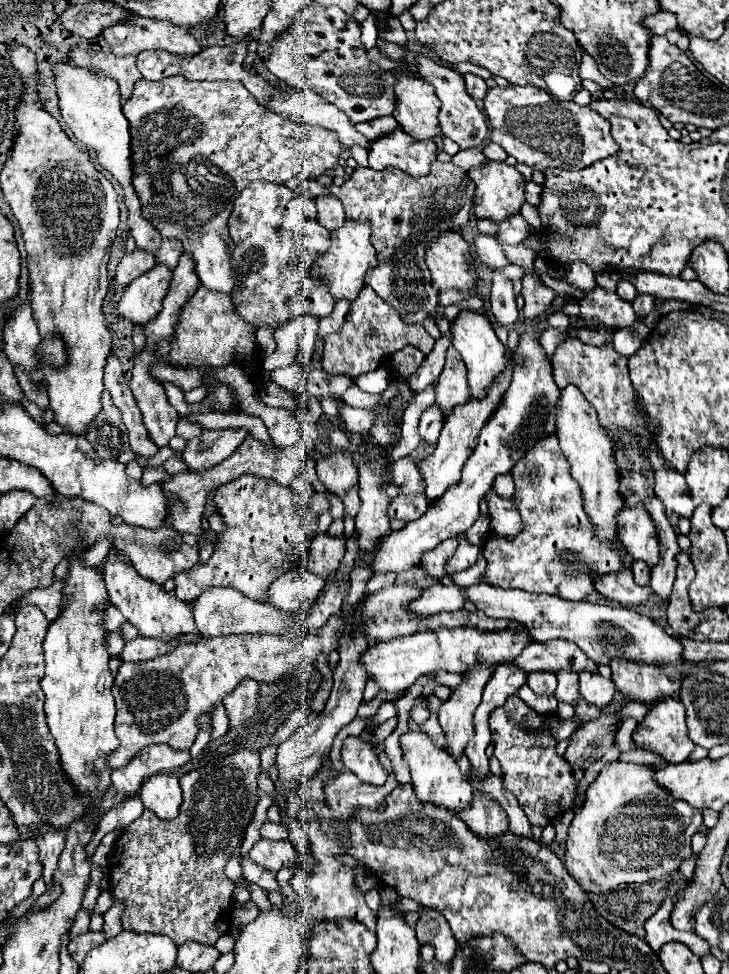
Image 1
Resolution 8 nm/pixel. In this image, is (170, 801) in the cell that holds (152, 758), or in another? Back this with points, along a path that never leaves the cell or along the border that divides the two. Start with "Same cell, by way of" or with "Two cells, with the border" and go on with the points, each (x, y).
Two cells, with the border (137, 795), (142, 784), (147, 782), (152, 776), (172, 772)

